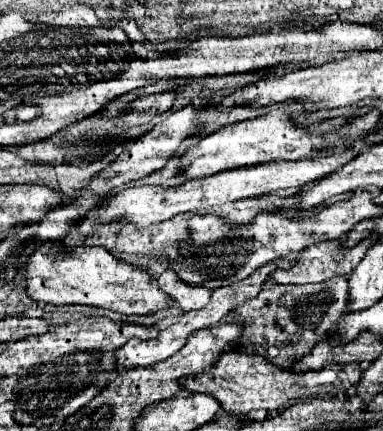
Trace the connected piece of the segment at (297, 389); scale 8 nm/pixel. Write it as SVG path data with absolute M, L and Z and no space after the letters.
M223 352L211 370L195 374L195 376L185 376L179 380L179 384L193 392L193 394L211 394L221 408L227 414L249 414L251 410L267 410L267 412L281 412L289 408L293 402L313 398L315 394L339 394L355 386L361 378L361 370L357 364L347 364L345 368L325 368L319 372L303 372L295 374L277 366L271 366L265 358L259 356L247 356L239 352Z

